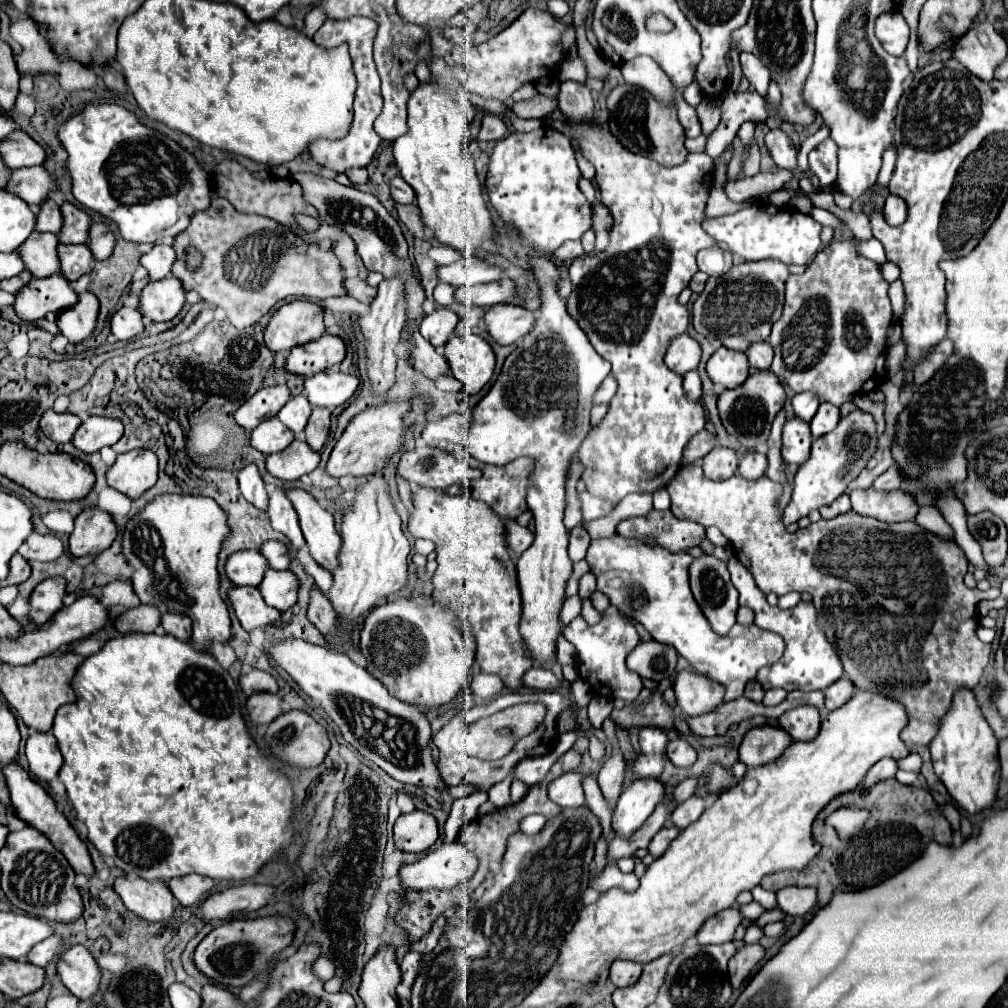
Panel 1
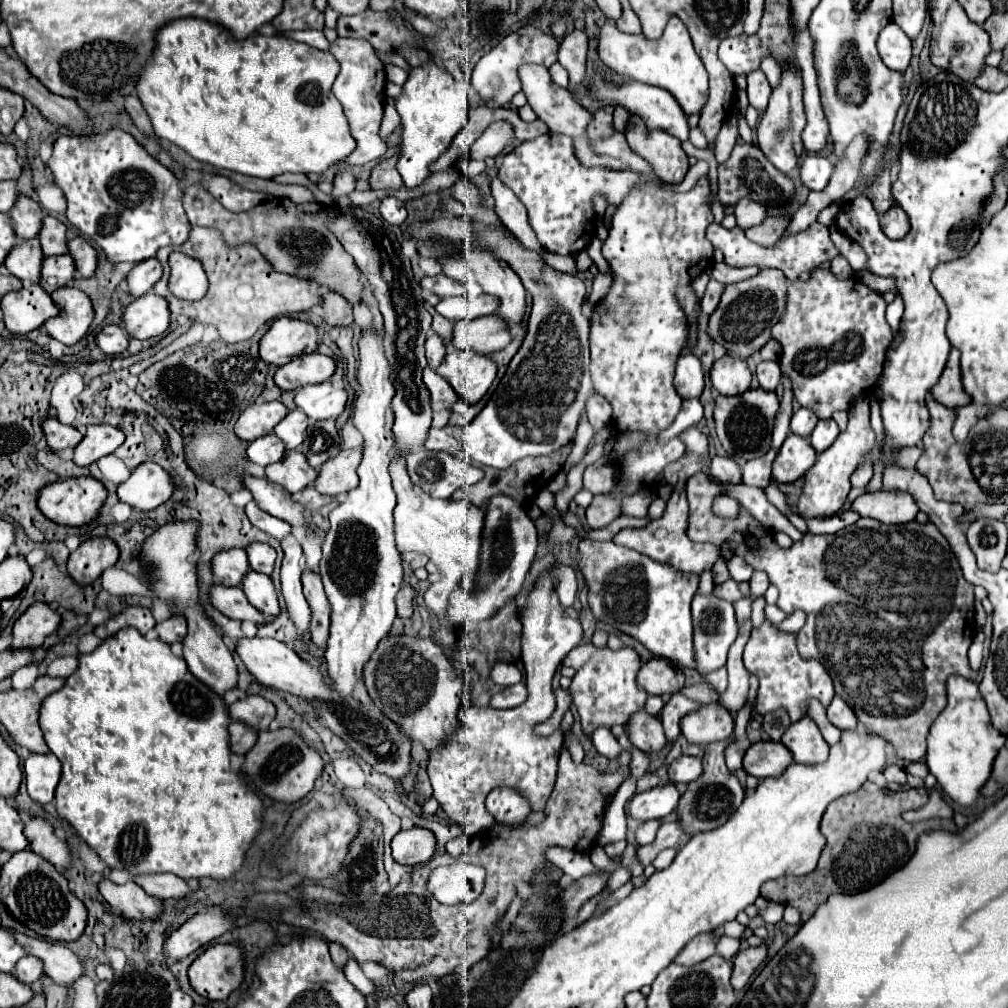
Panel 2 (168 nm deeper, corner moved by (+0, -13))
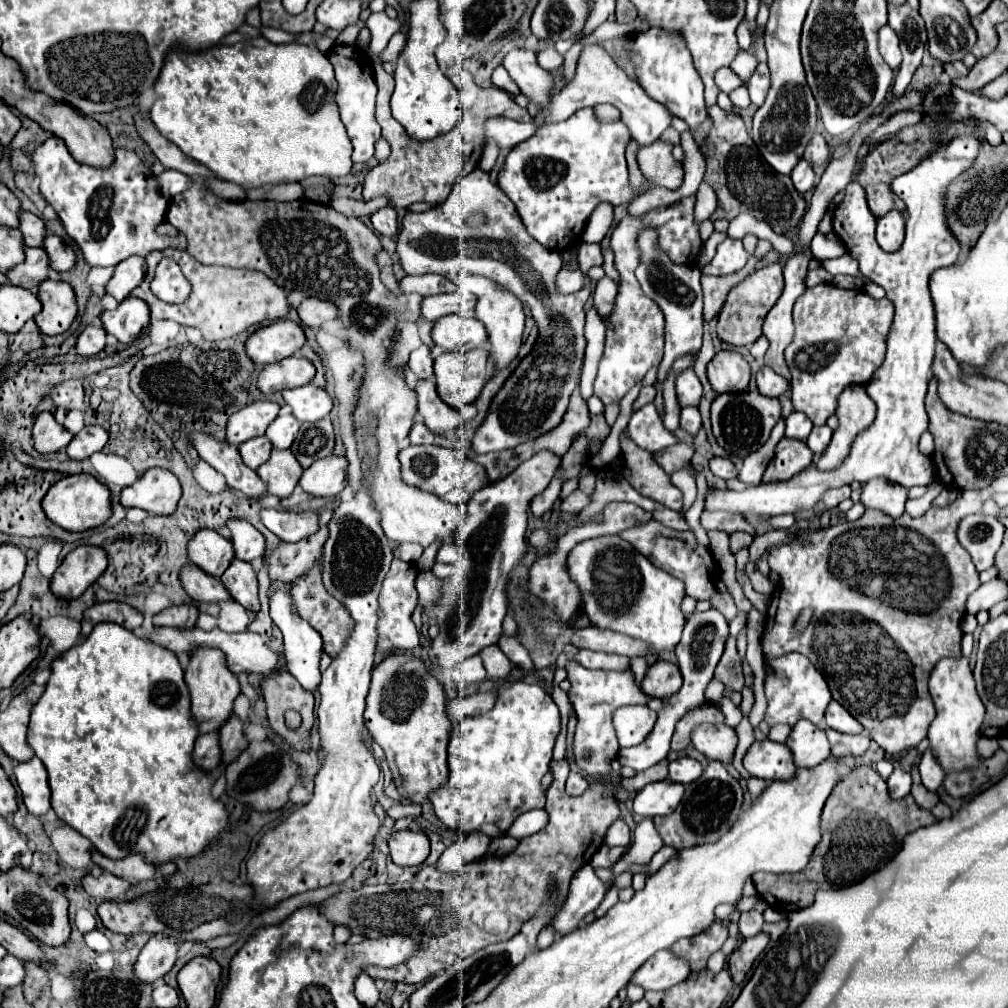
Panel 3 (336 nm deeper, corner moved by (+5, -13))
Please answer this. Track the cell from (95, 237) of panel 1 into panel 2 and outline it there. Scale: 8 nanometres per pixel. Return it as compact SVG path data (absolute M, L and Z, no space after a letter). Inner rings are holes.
M83 237L69 239L67 241L67 249L69 249L69 255L73 257L77 273L81 273L83 277L91 277L93 269L97 267L97 253L95 253L95 249Z

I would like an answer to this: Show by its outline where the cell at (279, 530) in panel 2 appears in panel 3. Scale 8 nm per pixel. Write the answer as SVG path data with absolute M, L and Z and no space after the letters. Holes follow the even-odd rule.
M262 509L260 521L280 539L286 543L296 543L312 533L318 531L318 517L316 511L298 513L298 511L276 511L276 509Z

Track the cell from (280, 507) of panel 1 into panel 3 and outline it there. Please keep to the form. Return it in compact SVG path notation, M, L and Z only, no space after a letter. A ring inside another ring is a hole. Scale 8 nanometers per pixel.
M276 589L276 593L272 593L272 597L270 597L270 617L272 617L274 625L284 635L284 659L286 659L288 673L294 675L304 689L314 691L320 685L320 669L318 669L320 651L322 651L320 633L314 631L308 625L308 621L304 621L296 613L296 607L292 605L292 597L288 597L288 593L284 593L284 589Z

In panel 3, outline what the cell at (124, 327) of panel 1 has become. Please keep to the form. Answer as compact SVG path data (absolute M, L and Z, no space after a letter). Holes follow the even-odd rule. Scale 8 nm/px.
M88 325L80 333L78 343L76 343L78 353L80 355L86 355L86 357L98 355L104 347L106 347L106 333L104 333L104 327L102 325Z

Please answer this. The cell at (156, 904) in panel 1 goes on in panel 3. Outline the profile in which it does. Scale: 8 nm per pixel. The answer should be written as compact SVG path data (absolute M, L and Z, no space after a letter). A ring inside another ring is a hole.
M102 873L100 877L86 875L82 879L82 885L84 885L84 891L88 895L98 897L102 901L124 901L126 899L126 893L132 887L130 881L120 879L116 875L110 875L110 873Z

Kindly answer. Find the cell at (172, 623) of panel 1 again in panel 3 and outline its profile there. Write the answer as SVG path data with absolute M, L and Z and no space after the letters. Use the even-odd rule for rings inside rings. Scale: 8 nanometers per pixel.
M176 605L154 615L152 623L154 627L176 627L180 631L186 631L186 629L194 629L196 617L198 617L198 609L194 605Z

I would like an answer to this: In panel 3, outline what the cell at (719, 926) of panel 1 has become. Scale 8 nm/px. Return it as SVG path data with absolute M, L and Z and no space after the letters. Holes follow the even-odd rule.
M660 951L638 969L630 983L640 985L646 991L662 991L684 981L688 975L690 965L682 957L676 957L670 951Z

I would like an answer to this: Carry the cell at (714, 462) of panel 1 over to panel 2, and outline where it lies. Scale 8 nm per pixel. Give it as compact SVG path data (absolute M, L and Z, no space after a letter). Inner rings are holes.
M713 457L709 463L709 469L715 477L727 483L741 483L741 469L731 457Z

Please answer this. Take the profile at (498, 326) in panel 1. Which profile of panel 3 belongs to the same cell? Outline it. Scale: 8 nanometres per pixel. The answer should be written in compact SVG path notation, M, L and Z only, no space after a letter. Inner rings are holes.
M450 315L440 317L434 323L432 339L436 345L444 347L444 351L472 351L488 341L488 333L484 325L476 319Z

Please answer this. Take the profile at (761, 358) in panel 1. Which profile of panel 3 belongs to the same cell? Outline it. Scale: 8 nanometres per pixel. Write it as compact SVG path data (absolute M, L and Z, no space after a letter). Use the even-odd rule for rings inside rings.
M766 365L756 373L756 385L758 385L758 391L766 397L780 397L784 391L788 391L786 379L774 373L772 369L768 369Z

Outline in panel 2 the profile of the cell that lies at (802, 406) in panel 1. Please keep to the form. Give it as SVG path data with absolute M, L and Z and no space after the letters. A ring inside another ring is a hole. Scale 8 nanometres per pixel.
M799 409L793 417L791 417L791 431L795 433L795 435L799 435L799 437L809 437L811 435L811 431L815 429L815 425L817 425L817 415L813 413L813 411L809 411L809 409Z

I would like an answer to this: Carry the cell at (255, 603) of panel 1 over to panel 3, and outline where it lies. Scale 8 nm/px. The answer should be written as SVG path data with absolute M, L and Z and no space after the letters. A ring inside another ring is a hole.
M186 565L180 573L180 579L184 581L186 593L198 601L198 603L222 603L222 601L232 601L230 593L222 585L220 579L204 573L196 565Z

